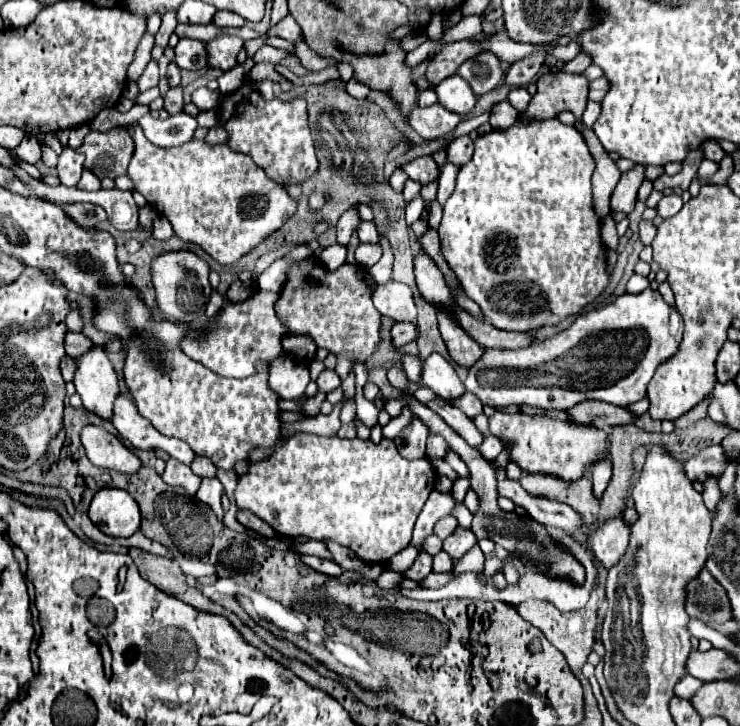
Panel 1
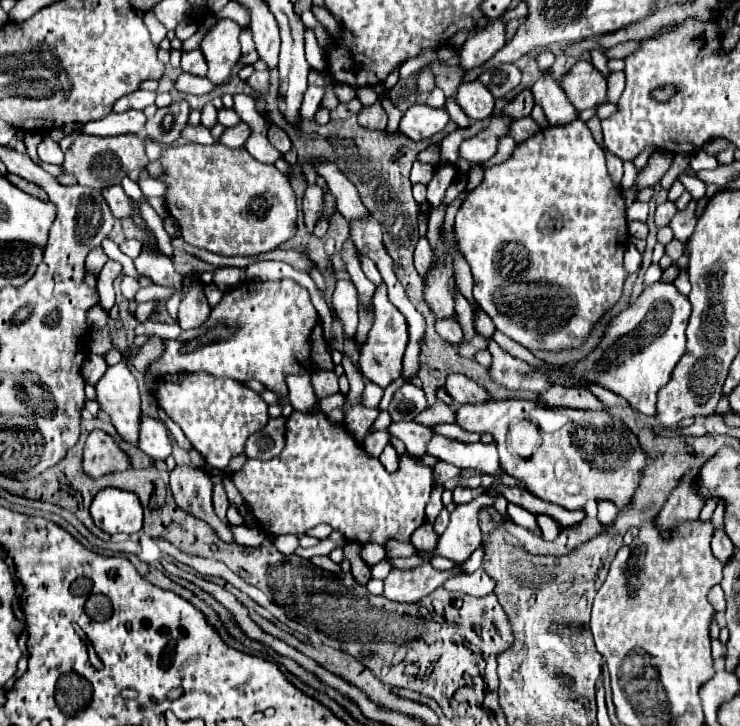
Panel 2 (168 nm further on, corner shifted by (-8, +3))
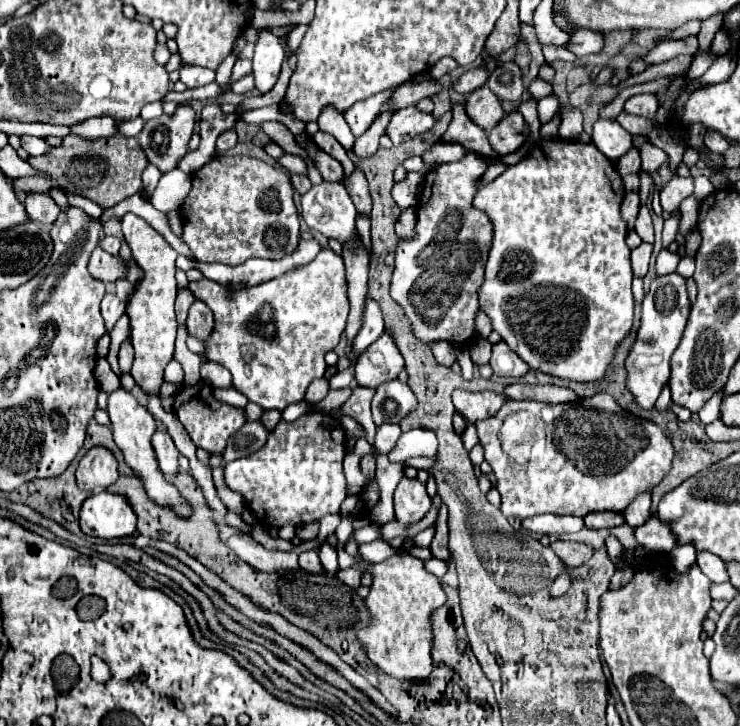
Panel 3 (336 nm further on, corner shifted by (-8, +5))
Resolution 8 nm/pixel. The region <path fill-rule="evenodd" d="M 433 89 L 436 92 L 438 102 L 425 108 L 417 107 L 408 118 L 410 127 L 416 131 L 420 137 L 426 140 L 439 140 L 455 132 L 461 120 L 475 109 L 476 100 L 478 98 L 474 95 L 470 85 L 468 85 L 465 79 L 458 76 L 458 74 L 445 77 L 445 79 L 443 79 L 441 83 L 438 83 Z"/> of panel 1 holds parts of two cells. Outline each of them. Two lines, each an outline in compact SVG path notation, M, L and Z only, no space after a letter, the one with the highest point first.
M458 74L445 77L434 88L438 102L452 113L467 117L475 109L477 96L470 85Z
M437 102L429 107L414 109L408 118L408 123L423 139L439 140L455 132L463 119L459 113L452 113Z

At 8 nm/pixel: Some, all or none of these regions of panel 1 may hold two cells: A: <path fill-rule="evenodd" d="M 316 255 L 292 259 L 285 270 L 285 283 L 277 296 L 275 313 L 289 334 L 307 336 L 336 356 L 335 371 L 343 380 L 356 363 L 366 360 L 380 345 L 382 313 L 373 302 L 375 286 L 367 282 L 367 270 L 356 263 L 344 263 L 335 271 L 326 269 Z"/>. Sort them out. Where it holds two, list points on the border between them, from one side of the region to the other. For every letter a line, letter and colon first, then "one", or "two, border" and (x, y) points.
A: one

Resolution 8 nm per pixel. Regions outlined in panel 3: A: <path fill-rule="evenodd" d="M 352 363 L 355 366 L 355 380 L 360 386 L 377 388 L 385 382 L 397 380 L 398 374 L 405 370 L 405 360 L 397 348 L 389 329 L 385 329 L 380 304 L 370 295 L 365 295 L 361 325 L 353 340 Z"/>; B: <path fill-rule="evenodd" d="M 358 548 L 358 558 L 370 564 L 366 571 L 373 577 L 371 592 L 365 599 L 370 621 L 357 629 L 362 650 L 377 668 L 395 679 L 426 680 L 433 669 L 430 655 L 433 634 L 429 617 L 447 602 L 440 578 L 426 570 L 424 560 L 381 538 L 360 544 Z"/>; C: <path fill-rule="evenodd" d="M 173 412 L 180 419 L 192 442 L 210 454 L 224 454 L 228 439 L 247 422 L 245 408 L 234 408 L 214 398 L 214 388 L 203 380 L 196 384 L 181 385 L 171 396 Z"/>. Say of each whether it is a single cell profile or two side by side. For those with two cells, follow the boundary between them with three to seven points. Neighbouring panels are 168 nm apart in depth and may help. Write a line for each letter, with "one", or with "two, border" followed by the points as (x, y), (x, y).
A: two, border (385, 329), (355, 360), (355, 363)
B: two, border (406, 553), (391, 555), (370, 564)
C: one

